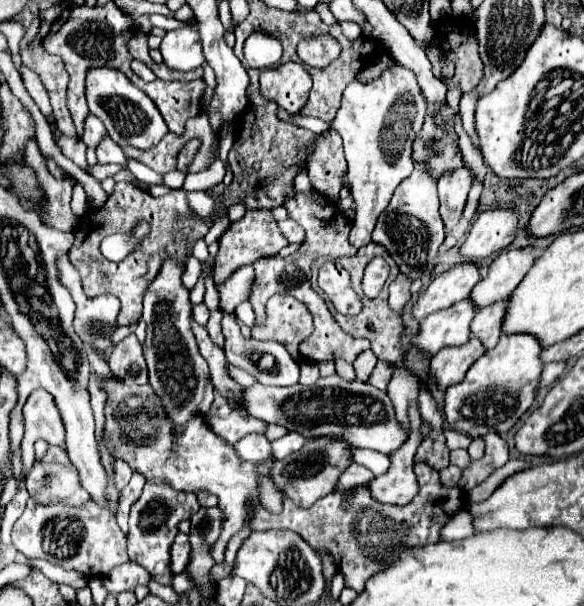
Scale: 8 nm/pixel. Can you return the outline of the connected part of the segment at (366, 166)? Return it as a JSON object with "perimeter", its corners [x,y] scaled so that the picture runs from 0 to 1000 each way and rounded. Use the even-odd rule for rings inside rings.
{"perimeter":[[[685,104],[668,107],[634,137],[603,134],[586,157],[586,177],[565,203],[589,229],[596,266],[596,302],[603,305],[610,361],[599,381],[606,408],[630,404],[644,375],[647,355],[664,342],[675,312],[705,285],[705,236],[723,213],[729,193],[729,163],[709,117]]]}

